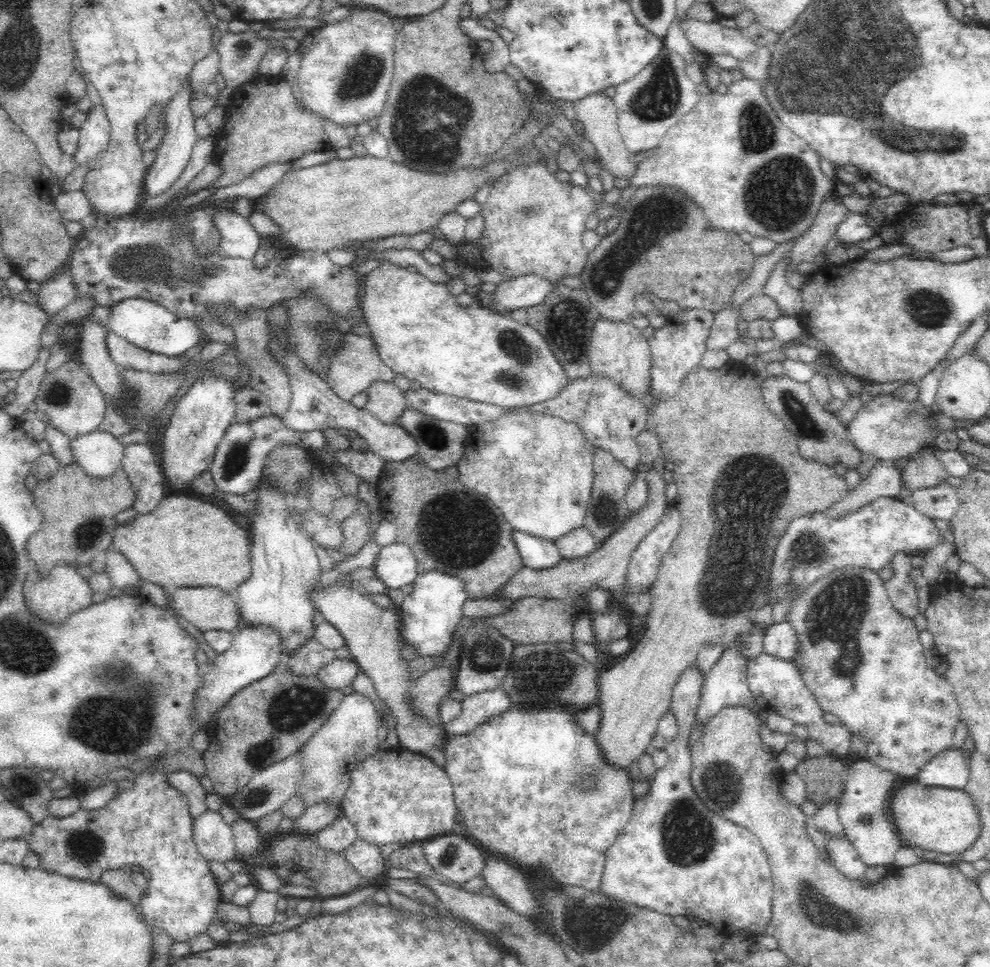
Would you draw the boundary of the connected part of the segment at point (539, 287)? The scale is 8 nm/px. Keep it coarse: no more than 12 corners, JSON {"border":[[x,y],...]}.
{"border":[[524,274],[502,280],[492,294],[492,312],[540,304],[558,286]]}

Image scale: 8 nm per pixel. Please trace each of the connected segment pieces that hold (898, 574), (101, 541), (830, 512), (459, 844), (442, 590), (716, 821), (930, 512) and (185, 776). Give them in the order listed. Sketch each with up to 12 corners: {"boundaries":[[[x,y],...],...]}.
{"boundaries":[[[896,554],[885,582],[894,608],[910,621],[918,614],[911,554]],[[76,461],[32,490],[44,516],[26,542],[45,575],[112,548],[136,496],[122,466]],[[877,461],[867,478],[824,515],[848,517],[874,500],[897,498],[901,469]],[[456,831],[422,845],[434,876],[462,885],[486,866]],[[419,574],[397,606],[402,643],[446,656],[468,599],[459,578]],[[706,674],[675,682],[669,761],[599,891],[758,936],[773,880],[750,830],[690,783]],[[947,481],[912,492],[913,507],[930,519],[951,521],[960,505]],[[175,768],[167,779],[188,799],[192,818],[208,792],[192,772]]]}

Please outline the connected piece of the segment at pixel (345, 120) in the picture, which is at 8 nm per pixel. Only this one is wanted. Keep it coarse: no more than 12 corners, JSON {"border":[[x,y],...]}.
{"border":[[380,10],[299,42],[297,96],[338,126],[374,124],[398,31]]}

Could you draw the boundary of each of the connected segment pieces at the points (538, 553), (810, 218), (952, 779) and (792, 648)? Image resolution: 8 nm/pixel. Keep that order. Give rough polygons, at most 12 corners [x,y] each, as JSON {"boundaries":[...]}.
{"boundaries":[[[518,531],[513,538],[523,566],[542,571],[563,560],[551,540]],[[758,81],[701,94],[631,186],[798,240],[836,179]],[[953,747],[931,758],[916,783],[963,789],[969,762]],[[767,626],[762,652],[789,661],[800,648],[795,627]]]}

